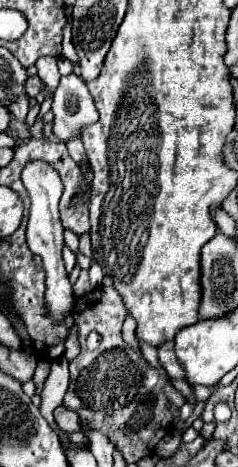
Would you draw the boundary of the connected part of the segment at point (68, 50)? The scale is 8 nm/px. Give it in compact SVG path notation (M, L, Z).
M67 24L65 32L63 32L63 56L65 56L67 60L71 60L73 64L79 64L79 56L77 56L77 52L75 52L73 44L71 44L71 24Z

